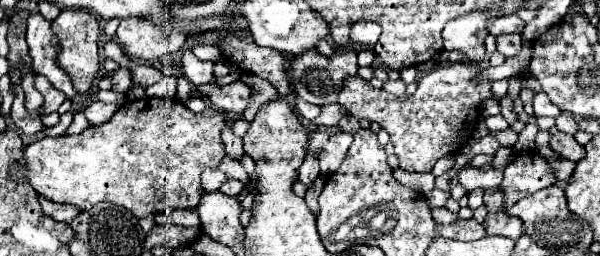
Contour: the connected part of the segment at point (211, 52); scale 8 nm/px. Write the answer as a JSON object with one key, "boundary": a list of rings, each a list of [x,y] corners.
{"boundary":[[[193,44],[191,52],[199,58],[199,60],[211,60],[211,62],[219,62],[223,60],[223,54],[219,48],[209,46],[209,44]]]}

